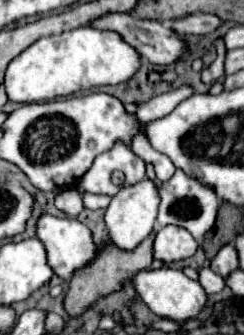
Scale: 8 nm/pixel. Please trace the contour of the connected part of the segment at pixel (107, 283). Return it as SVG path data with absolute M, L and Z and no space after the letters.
M149 234L149 238L145 238L145 242L141 242L141 246L137 246L131 252L121 250L121 248L117 248L113 244L107 244L103 248L99 248L97 258L93 258L93 262L89 262L89 266L83 266L81 270L77 270L77 274L73 274L69 294L65 298L65 310L71 316L79 316L99 296L105 296L105 294L109 294L113 290L119 290L123 286L123 280L131 278L141 268L149 268L151 262L153 262L153 238L155 238L155 234Z

